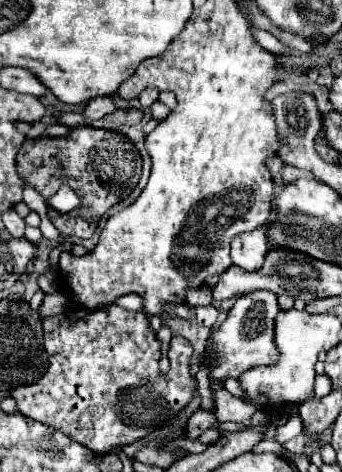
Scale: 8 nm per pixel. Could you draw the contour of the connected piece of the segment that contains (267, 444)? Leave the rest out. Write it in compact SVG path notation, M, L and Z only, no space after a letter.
M262 440L262 442L258 442L258 444L252 448L252 452L256 452L256 454L260 454L260 452L274 452L274 454L280 454L282 450L284 450L284 446L276 444L274 440Z

